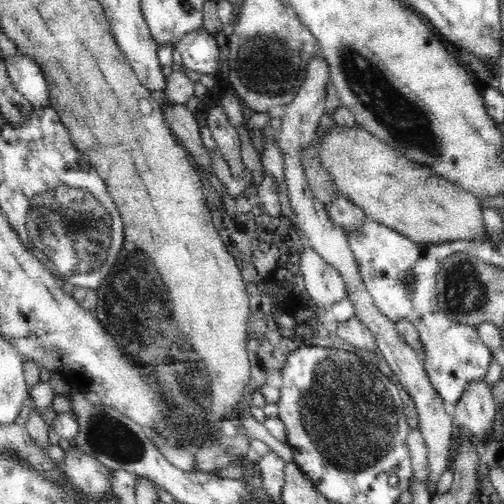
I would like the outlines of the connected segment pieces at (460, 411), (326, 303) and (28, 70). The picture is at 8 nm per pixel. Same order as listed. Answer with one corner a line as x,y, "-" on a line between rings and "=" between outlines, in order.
472,380
455,404
453,424
477,436
481,442
488,442
496,408
488,383
485,380
=
308,244
302,247
299,265
306,290
320,308
327,310
347,296
339,272
326,263
=
16,53
16,56
5,58
5,69
14,88
26,97
33,108
50,105
46,77
36,61

